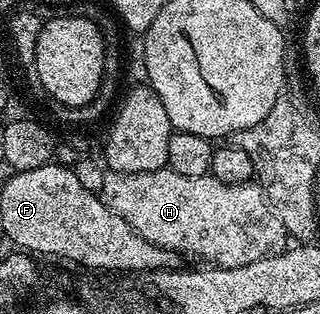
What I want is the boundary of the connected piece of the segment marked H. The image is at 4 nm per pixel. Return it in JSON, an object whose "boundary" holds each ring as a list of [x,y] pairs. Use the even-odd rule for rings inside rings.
{"boundary":[[[170,169],[127,174],[117,170],[105,173],[99,192],[104,203],[142,240],[158,244],[174,253],[201,254],[204,258],[220,258],[226,268],[254,264],[254,260],[279,254],[286,246],[286,235],[278,216],[268,207],[264,189],[255,181],[225,184],[212,177],[178,176]]]}

